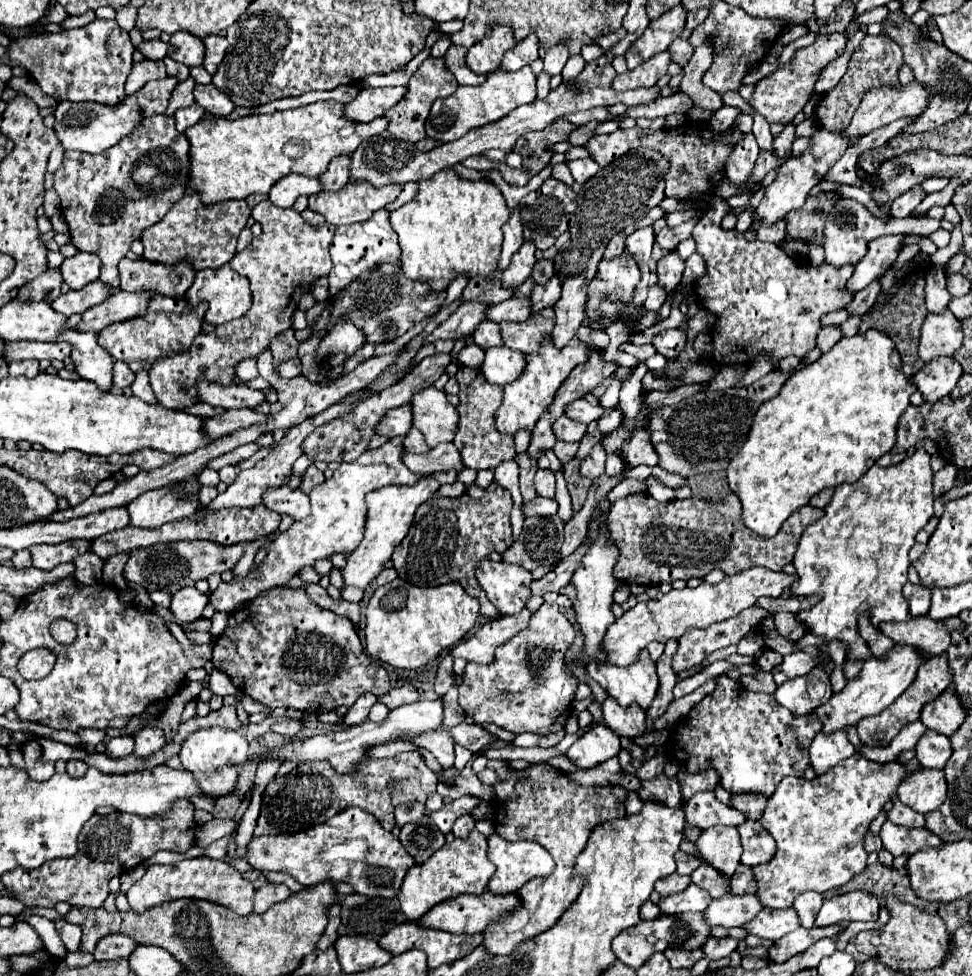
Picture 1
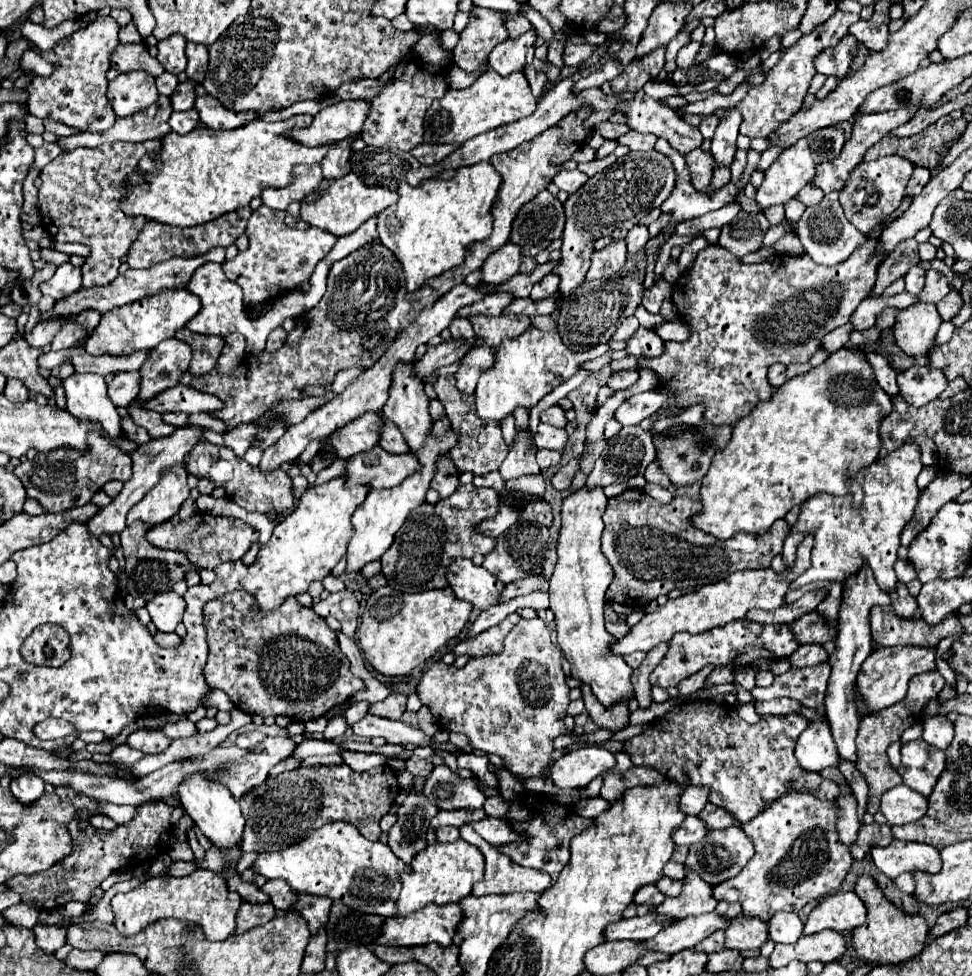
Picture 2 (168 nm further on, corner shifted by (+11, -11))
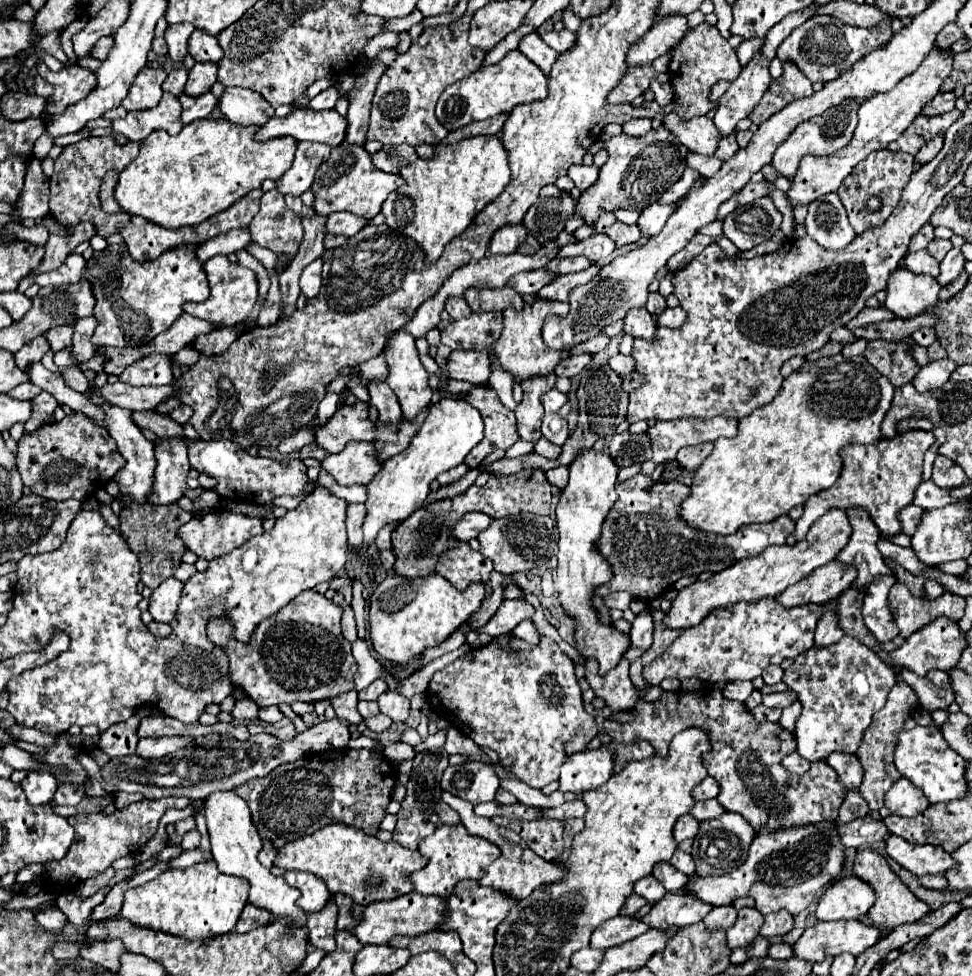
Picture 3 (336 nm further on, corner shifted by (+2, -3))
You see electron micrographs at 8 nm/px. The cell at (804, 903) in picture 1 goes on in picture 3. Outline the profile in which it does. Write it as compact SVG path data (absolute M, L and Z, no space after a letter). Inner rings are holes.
M775 911L765 915L765 923L759 931L763 937L783 937L793 929L793 915L789 911Z

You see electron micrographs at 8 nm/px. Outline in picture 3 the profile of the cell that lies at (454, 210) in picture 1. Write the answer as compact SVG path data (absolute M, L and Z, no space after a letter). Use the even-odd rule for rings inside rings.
M477 135L477 137L461 139L457 143L437 143L431 159L417 159L417 161L405 165L399 171L399 175L405 179L405 183L387 197L381 213L385 215L385 223L391 229L399 229L419 243L419 247L427 255L425 263L435 263L439 259L439 255L443 253L445 245L453 237L461 235L471 225L475 215L487 203L491 203L507 187L507 183L511 179L509 165L507 165L507 151L497 135L491 135L491 137Z

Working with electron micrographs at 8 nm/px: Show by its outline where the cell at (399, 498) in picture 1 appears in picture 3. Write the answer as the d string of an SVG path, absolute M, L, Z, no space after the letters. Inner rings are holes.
M439 399L435 405L429 407L429 415L425 419L425 423L421 425L419 433L413 437L411 445L401 451L399 455L383 461L381 471L375 475L375 479L367 485L367 515L365 515L365 523L363 523L363 533L365 533L365 543L373 543L379 529L385 527L387 523L395 523L395 521L403 521L407 519L415 509L419 509L423 505L423 501L429 495L429 483L443 471L449 471L453 467L457 467L459 463L463 463L463 459L467 457L467 453L483 439L483 421L479 419L479 411L469 405L467 401L457 401L457 399Z

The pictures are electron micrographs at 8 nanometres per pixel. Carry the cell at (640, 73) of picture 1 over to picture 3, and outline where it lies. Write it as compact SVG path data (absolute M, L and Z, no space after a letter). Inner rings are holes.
M667 15L655 21L653 27L627 53L627 65L635 67L653 63L657 57L665 55L671 47L675 47L675 43L683 39L687 29L689 29L687 17L683 15Z

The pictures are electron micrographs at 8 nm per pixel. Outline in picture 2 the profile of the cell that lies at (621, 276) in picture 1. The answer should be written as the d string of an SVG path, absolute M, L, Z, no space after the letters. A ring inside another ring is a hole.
M614 239L610 243L610 247L606 247L602 251L594 251L592 265L588 269L586 279L588 281L620 279L624 263L626 263L626 243L622 239Z

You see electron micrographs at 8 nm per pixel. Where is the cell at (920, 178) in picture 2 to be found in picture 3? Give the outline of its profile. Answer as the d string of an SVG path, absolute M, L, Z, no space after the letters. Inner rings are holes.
M937 133L935 135L935 139L929 139L923 147L921 147L921 151L917 153L917 161L921 161L921 163L927 163L927 161L931 161L939 151L941 151L941 147L943 147L943 133Z

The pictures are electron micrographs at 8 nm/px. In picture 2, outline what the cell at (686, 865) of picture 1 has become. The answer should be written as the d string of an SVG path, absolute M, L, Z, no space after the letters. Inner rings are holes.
M668 861L664 865L664 875L670 877L670 879L684 879L684 865L674 863L674 861Z

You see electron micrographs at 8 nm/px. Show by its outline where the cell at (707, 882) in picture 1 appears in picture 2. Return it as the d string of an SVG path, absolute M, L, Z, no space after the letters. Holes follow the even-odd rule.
M662 877L662 879L656 883L656 887L658 887L664 895L668 895L668 897L678 897L678 895L680 895L680 889L682 889L682 881L672 881L672 879L668 879L668 877Z

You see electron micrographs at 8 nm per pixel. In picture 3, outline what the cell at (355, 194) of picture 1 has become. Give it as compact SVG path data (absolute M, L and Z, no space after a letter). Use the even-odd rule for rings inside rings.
M339 143L331 149L331 155L325 163L321 163L315 181L313 181L313 193L315 193L315 205L313 209L319 215L329 215L335 211L349 211L355 215L361 215L365 219L373 219L379 211L383 201L393 193L403 179L393 173L379 171L373 163L365 147L353 145L353 143Z

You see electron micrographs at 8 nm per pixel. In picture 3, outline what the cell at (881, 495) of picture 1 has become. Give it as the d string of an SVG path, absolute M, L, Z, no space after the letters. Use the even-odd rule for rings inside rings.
M913 429L913 431L897 433L891 439L881 439L875 445L851 443L843 447L841 449L841 459L843 459L841 477L837 479L835 487L829 487L827 491L821 491L819 495L813 495L811 499L807 499L805 513L797 521L795 539L801 541L807 535L813 521L817 521L831 507L839 507L839 509L865 507L871 513L875 525L879 527L881 537L899 533L901 525L897 521L897 513L913 501L915 489L921 483L923 455L933 443L935 443L935 435L931 431Z

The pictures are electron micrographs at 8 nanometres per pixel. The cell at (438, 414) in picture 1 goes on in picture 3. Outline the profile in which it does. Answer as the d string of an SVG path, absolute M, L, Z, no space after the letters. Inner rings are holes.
M397 331L397 333L391 333L387 337L387 343L385 343L385 361L387 361L387 379L385 383L393 389L393 393L399 397L399 403L401 403L401 409L403 409L403 415L407 419L413 419L419 411L423 411L431 399L433 399L433 389L427 385L427 379L429 379L429 373L423 369L421 361L419 361L419 353L415 349L415 339L411 333L407 331Z

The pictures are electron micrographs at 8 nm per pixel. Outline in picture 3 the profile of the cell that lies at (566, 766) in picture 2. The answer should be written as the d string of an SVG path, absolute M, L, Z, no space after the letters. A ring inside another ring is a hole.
M607 747L573 753L561 767L559 791L577 793L601 787L613 775L613 753Z

